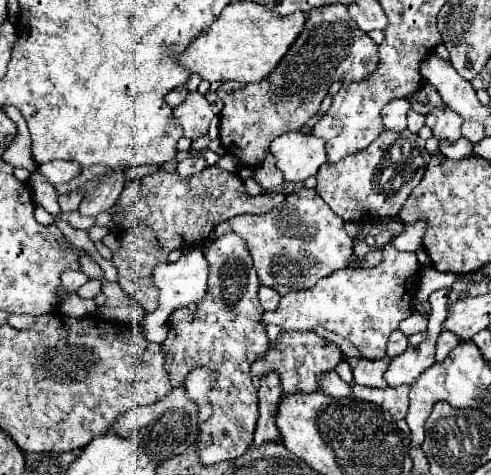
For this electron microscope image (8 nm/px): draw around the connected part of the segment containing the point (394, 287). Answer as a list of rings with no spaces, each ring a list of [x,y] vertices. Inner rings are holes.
[[[391,245],[383,247],[383,263],[373,269],[341,269],[335,271],[333,275],[319,279],[315,287],[309,291],[297,291],[289,293],[281,299],[279,309],[273,313],[263,313],[261,323],[263,325],[279,325],[285,331],[307,331],[317,325],[349,339],[367,359],[383,359],[385,357],[385,347],[389,341],[389,335],[399,327],[403,319],[407,319],[413,313],[413,303],[411,299],[403,299],[405,293],[413,293],[417,289],[417,271],[419,271],[419,261],[415,253],[401,253],[393,249]]]

